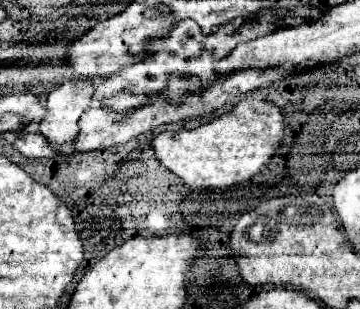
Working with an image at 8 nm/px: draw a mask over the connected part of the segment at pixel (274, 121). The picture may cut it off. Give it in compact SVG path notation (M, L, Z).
M241 100L233 112L195 130L161 132L153 140L159 162L177 174L189 188L229 188L249 180L269 166L285 136L283 110L273 102Z

